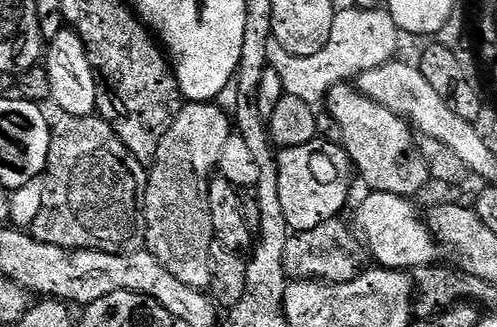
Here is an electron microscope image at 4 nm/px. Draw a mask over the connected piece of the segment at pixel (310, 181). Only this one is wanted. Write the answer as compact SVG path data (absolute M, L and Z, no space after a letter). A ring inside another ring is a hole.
M316 138L305 146L282 149L277 159L281 210L285 210L285 222L291 232L313 230L313 226L321 226L321 222L334 220L342 213L339 211L346 206L351 192L351 176L353 180L353 165L342 146Z

